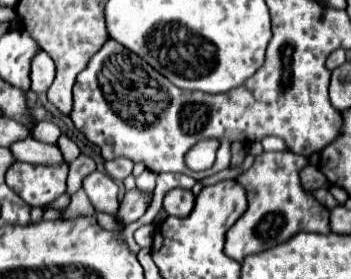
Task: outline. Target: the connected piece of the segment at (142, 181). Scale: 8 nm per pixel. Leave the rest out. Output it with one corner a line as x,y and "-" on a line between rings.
146,169
136,178
136,186
141,191
153,192
156,186
157,174

